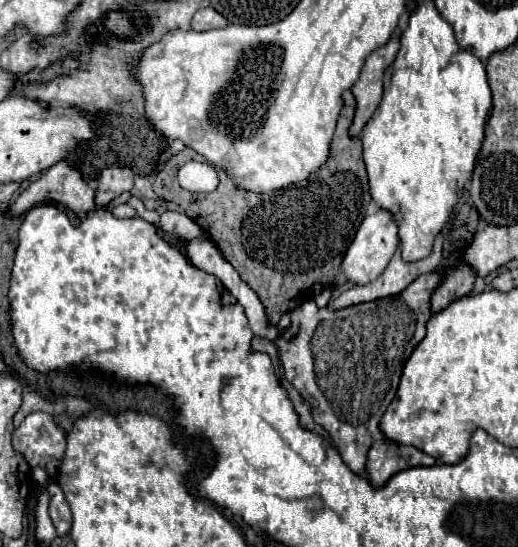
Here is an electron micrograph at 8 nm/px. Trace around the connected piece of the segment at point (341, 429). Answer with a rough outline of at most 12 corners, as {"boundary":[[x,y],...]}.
{"boundary":[[211,241],[189,259],[279,347],[285,379],[355,473],[425,337],[439,271],[395,297],[269,323]]}

